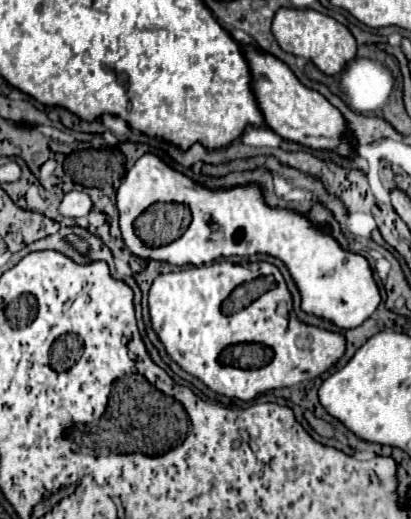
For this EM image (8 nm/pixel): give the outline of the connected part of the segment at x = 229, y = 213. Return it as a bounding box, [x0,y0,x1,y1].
[117,154,381,328]

